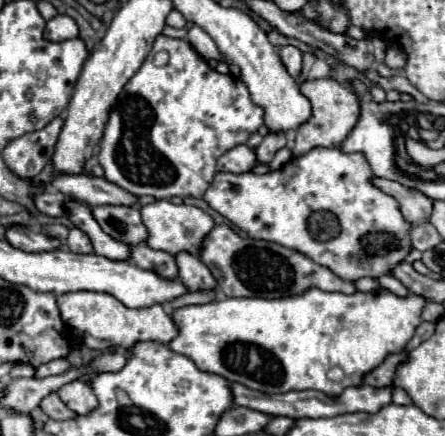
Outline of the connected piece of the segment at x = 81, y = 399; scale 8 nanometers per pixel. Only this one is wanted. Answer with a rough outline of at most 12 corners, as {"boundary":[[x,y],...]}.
{"boundary":[[83,381],[63,385],[57,395],[77,415],[99,405]]}

